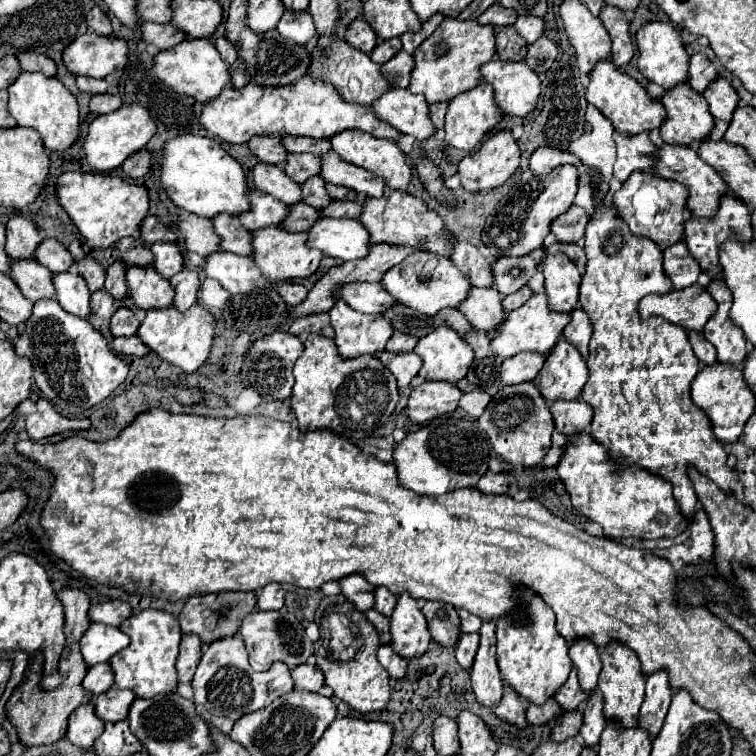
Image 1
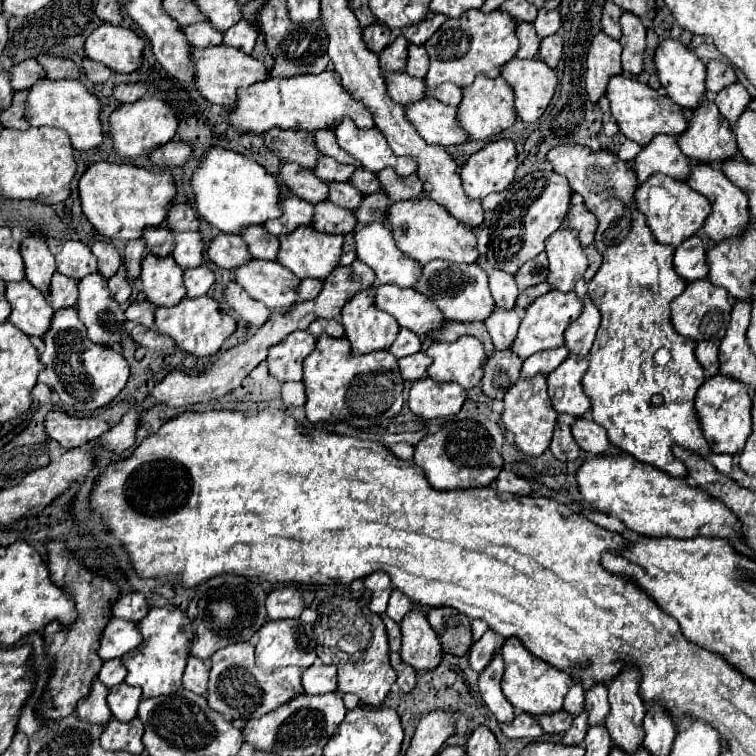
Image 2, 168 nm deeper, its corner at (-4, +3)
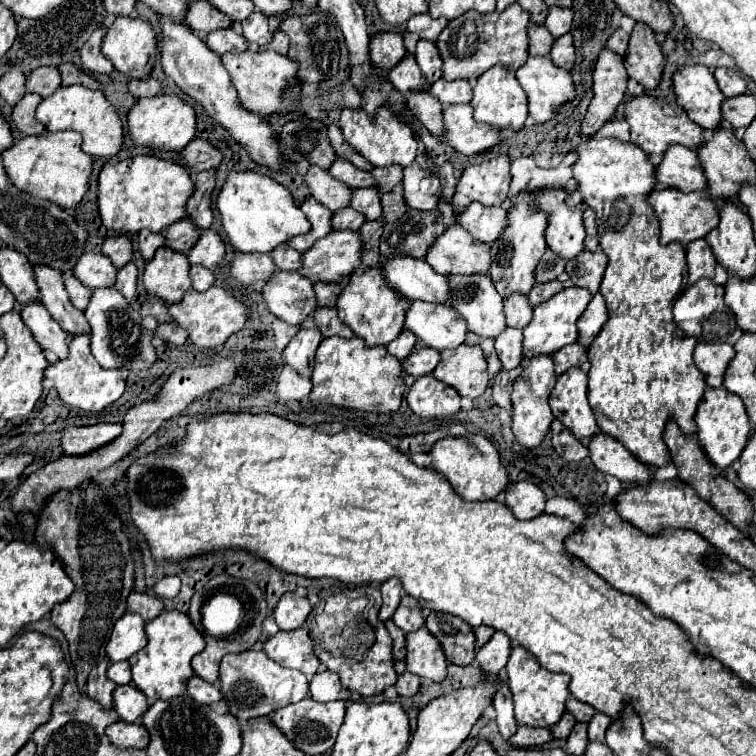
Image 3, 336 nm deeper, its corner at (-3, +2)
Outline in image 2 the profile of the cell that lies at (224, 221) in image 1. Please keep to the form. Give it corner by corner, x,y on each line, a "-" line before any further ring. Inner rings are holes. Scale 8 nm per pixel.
259,225
249,227
249,229
245,229
245,233
241,237
249,245
249,251
255,259
275,261
277,249
279,249
279,239
275,235
271,235
265,227
259,227

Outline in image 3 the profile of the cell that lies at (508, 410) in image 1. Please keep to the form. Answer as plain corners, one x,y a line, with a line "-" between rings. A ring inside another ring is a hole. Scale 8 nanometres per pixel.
550,356
528,360
526,368
514,382
514,390
510,396
512,398
512,432
524,448
538,448
550,430
550,422
554,420
554,416
548,406
548,396
554,384
556,384
556,372

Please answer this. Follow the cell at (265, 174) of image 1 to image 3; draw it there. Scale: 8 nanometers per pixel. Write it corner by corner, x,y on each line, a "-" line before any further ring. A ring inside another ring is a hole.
310,166
310,170
304,174
304,182
308,184
312,198
316,198
328,210
338,210
348,206
348,194
352,190
346,184
334,180
328,174
328,170

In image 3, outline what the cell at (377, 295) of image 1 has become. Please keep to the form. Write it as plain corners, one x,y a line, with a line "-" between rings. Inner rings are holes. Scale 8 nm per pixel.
424,300
410,302
410,308
406,310
406,316
404,316
404,328
410,330
418,340
422,340
424,346
430,346
436,350
460,346
468,332
468,328
464,326
464,318
460,318
460,314
456,314
456,310
452,310
446,304
424,302

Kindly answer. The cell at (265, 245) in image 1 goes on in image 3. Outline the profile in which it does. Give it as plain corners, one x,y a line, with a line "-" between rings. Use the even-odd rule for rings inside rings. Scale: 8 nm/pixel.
340,230
340,232
330,232
324,238
320,238
312,250
302,252
302,268
300,274
310,278
312,282
342,282
348,278
354,268
360,266
360,236
358,232
352,230

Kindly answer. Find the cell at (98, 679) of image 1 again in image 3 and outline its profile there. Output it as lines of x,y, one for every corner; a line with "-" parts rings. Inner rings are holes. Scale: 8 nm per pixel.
112,662
108,664
108,678
116,684
128,684
132,680
128,662

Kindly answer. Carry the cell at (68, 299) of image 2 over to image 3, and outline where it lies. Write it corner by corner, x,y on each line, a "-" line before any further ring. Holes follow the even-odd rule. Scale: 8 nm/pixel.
68,274
68,278
66,278
64,284
66,284
66,290
68,290
72,306
78,308
78,310
84,310
88,306
88,298
92,296
92,290
88,290
86,286
82,286
80,280
74,278
74,276
70,276
70,274

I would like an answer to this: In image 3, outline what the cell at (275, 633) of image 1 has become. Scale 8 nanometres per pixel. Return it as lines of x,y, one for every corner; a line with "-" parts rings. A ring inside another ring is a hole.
296,628
296,630
288,630
288,632
280,630
278,634
270,636
264,642
264,652
266,652
268,658
272,658
274,662
278,662
280,666
296,668
296,670
304,672
308,678
312,678
318,672
318,666
320,666
320,660
312,652
312,638
308,636
308,630
306,628

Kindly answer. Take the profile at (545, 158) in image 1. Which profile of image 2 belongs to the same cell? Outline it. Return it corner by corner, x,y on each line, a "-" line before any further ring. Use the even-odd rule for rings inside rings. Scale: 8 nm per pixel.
559,145
547,153
547,161
553,165
555,173
569,179
571,189
583,195
585,207
599,219
595,247
603,257
603,265
589,281
589,295
599,307
603,319
589,353
589,369
583,377
583,389
591,399
591,417
607,429
607,437
617,449
627,451
637,461
647,461
647,465
653,465
673,477
685,477
685,465
673,457
671,447
681,445
705,459
711,451
693,407
695,393
705,381
705,373
701,365
697,365
697,357
693,353
695,341
681,337
669,321
669,303
685,289
685,281
673,273
673,247
657,243
645,217
637,211
633,193
639,183
627,161
621,161
611,151
591,151
583,145
-
659,347
669,349
673,355

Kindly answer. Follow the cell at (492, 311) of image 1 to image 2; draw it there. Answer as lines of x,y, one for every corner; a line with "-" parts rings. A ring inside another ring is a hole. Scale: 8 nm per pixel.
495,309
489,315
489,321
485,321
485,325
491,333
491,339
493,339
493,345
497,351
511,349
511,345
517,337
519,323
521,323
521,317
517,315
515,309
509,309
509,311
507,309

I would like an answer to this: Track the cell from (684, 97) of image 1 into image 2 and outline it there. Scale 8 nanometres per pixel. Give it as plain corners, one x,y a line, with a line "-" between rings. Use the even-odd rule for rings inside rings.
703,101
703,105
693,111
687,131
683,135
679,135
677,141
679,141
679,147
685,153
685,157
689,157
695,163
723,163
723,161
735,159
739,155
735,135
729,127
729,121
725,121
725,117
721,117
717,105
709,103
709,101

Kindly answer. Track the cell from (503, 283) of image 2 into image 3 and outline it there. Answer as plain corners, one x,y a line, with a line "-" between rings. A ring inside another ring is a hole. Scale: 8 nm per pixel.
514,292
504,298
504,314
506,314
508,326
524,328
532,318
532,308
528,306
528,300
524,294

